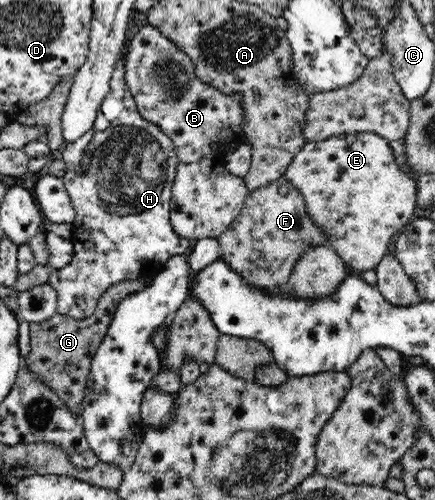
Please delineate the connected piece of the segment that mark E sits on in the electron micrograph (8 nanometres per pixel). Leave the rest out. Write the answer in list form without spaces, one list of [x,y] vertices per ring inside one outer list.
[[[375,133],[343,134],[328,140],[309,142],[293,156],[283,176],[303,193],[307,214],[311,215],[315,225],[327,231],[330,246],[355,270],[374,269],[389,254],[393,236],[416,217],[415,178],[402,172],[389,148],[389,142]]]

